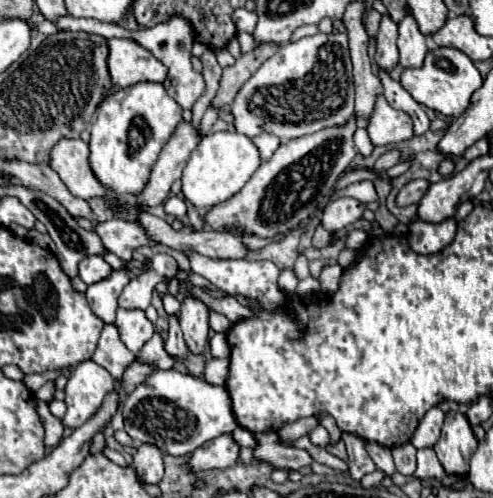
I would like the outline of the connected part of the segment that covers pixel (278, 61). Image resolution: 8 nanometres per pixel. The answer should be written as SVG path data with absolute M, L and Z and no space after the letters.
M315 34L301 38L297 42L289 42L281 46L277 54L273 54L263 66L241 86L233 104L233 126L239 134L249 138L269 132L279 136L281 140L299 138L305 134L313 134L317 130L325 130L329 126L345 126L353 116L353 76L351 76L351 62L349 62L349 38L345 34Z

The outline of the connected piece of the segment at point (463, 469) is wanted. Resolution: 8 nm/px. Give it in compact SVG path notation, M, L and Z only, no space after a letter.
M449 412L445 416L441 438L433 446L445 472L465 476L469 472L469 458L475 452L475 448L477 448L477 438L465 414Z

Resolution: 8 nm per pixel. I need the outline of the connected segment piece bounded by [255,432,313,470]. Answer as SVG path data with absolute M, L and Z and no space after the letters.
M265 432L265 434L255 434L257 436L257 448L255 448L255 458L265 460L273 464L275 468L285 468L285 470L299 470L303 466L309 466L313 462L311 454L305 450L297 450L293 446L281 446L277 440L277 432Z

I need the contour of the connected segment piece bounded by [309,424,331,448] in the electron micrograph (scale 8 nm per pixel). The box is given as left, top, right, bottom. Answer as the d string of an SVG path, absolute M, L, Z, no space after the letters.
M321 424L309 434L309 438L311 438L313 444L317 444L317 446L321 446L321 448L325 448L325 446L329 444L329 440L331 440L331 438L329 438L329 432L327 432Z

